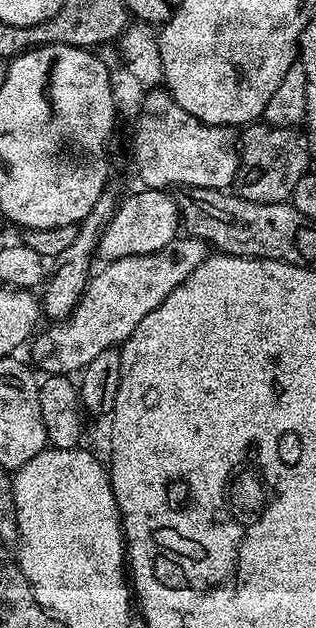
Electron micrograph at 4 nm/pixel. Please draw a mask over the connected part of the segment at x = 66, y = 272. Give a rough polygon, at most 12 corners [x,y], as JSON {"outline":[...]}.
{"outline":[[103,191],[41,291],[48,320],[66,320],[93,274],[99,238],[121,195]]}

